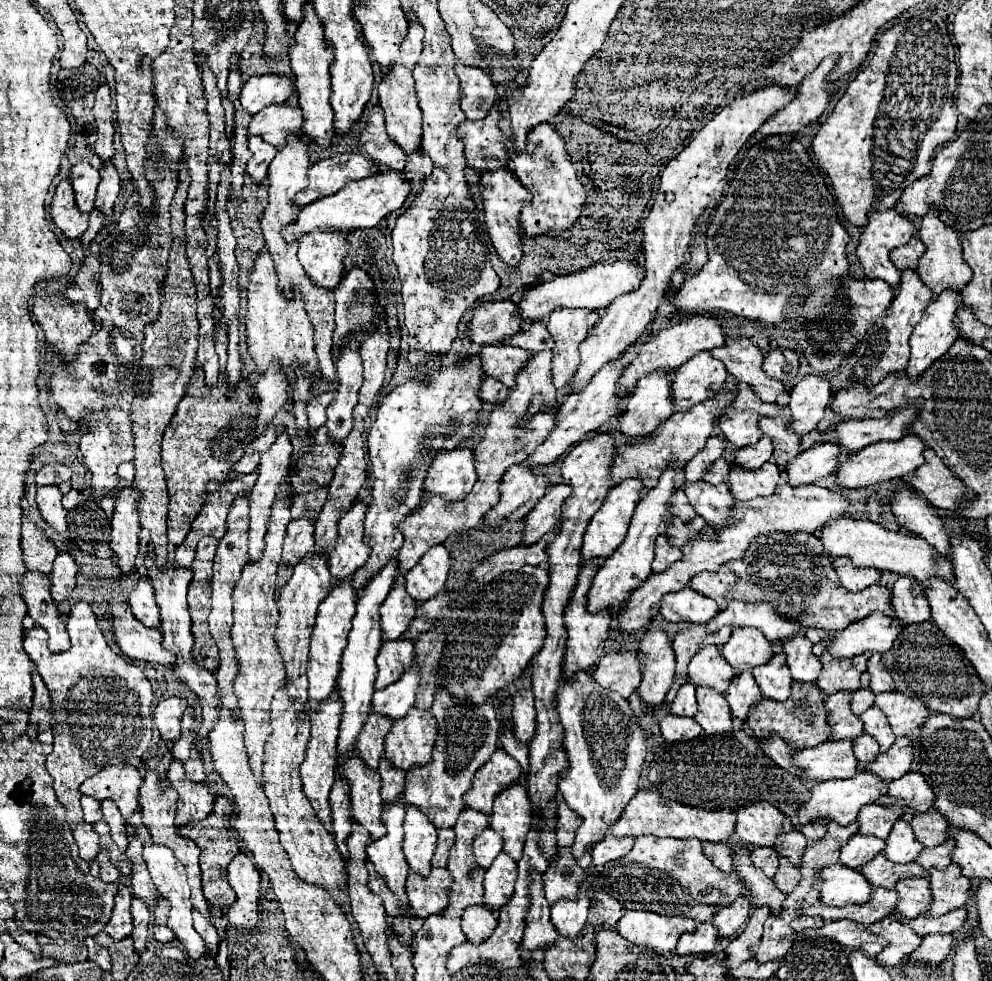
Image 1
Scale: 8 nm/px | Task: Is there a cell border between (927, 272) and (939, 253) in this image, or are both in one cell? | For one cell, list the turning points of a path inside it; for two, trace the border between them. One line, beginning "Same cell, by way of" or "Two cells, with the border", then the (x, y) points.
Same cell, by way of (936, 263)

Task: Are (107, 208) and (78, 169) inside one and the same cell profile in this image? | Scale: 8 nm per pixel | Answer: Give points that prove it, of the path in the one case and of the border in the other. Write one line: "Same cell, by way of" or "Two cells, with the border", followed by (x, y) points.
Two cells, with the border (94, 208), (97, 187), (100, 183), (100, 173), (97, 168), (97, 165)

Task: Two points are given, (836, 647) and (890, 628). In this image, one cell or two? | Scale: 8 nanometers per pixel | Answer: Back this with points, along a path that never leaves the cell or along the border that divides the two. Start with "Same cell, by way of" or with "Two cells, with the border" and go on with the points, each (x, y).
Same cell, by way of (864, 634)

